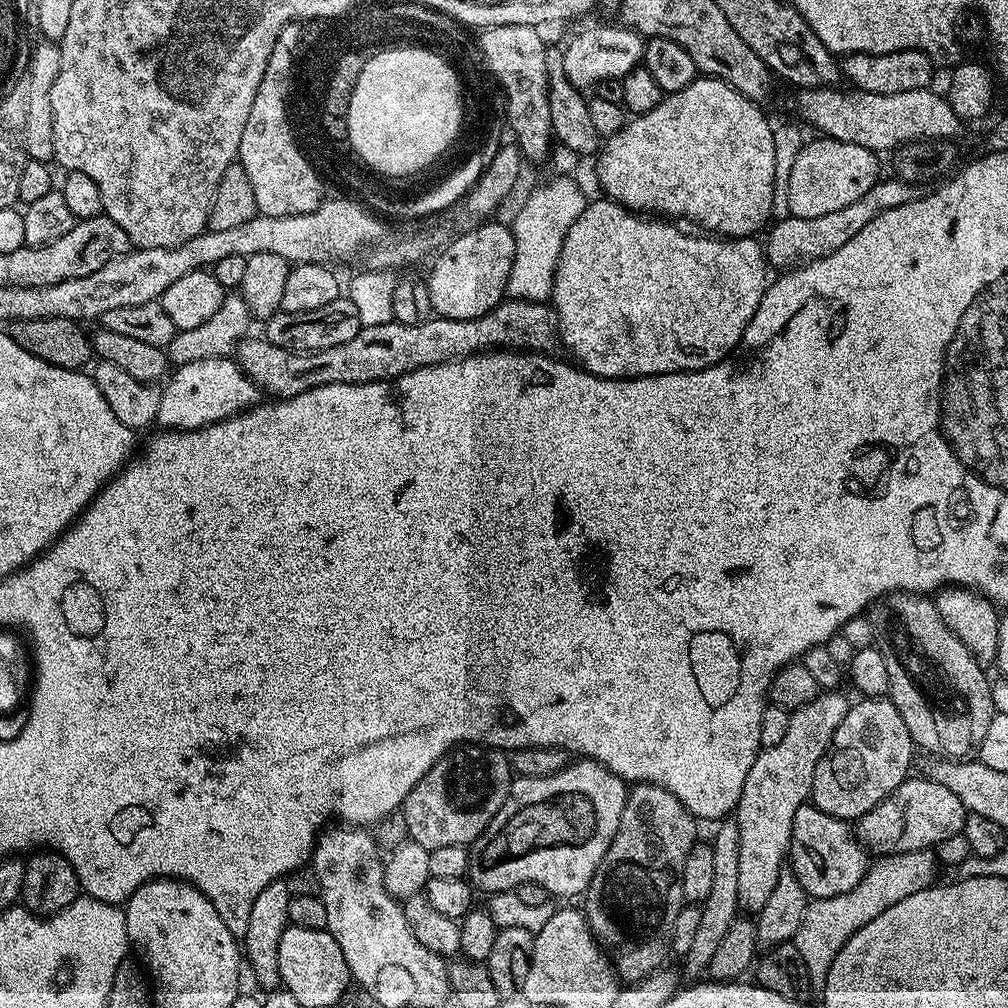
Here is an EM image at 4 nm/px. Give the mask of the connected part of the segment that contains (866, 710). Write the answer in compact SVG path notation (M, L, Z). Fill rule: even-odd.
M860 698L849 707L846 718L842 718L842 726L832 739L832 746L818 762L818 770L814 770L811 803L818 810L830 814L839 820L855 822L865 816L882 798L887 796L902 783L909 779L912 768L912 752L914 745L910 738L910 730L906 730L906 722L902 722L902 714L892 705L888 698Z

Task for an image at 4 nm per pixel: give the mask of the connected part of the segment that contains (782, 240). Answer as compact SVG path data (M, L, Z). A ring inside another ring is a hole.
M899 178L884 179L877 179L876 184L870 186L870 190L862 194L862 198L858 198L858 202L850 202L850 206L834 210L822 218L798 218L788 214L785 215L785 220L778 221L776 225L773 223L772 233L768 236L768 244L766 243L766 259L769 265L773 269L780 268L776 270L791 270L807 261L828 256L838 250L838 246L846 246L846 242L850 242L850 238L854 238L854 234L858 234L858 230L862 230L866 222L878 218L878 214L917 199L917 185L908 184Z

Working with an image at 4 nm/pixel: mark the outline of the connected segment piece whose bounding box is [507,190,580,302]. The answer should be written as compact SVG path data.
M534 190L527 193L524 205L510 220L514 234L514 262L510 266L507 295L513 300L544 302L552 295L554 274L558 266L558 254L562 254L562 242L574 222L580 217L576 208L540 208L534 198Z

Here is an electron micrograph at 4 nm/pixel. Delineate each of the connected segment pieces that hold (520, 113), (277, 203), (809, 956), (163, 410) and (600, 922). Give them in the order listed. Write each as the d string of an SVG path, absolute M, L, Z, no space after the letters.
M511 24L483 29L479 33L479 51L491 61L494 73L504 81L503 107L506 109L506 124L513 132L514 143L520 148L525 161L549 159L554 148L552 123L550 122L550 98L546 54L549 45L540 37L541 29L530 24Z
M288 24L274 42L274 50L270 50L266 74L262 74L250 118L246 118L246 130L242 130L238 163L246 170L250 186L254 186L256 211L262 216L290 215L294 208L310 214L310 206L302 206L302 188L306 200L322 200L320 175L303 158L304 150L296 152L298 148L292 148L292 136L288 136L288 124L284 124L284 84L288 84L288 68L292 68L292 44L296 44L296 27Z
M924 849L877 857L869 865L862 881L858 882L853 890L834 895L833 898L809 901L792 943L806 964L815 997L823 997L826 975L829 974L834 958L858 929L873 921L890 906L894 906L895 902L908 898L935 883L936 854L933 849Z
M226 356L202 358L202 362L179 365L167 377L155 423L160 424L159 427L164 430L193 432L196 428L205 428L231 416L238 416L250 408L255 408L261 400L261 389L245 375L235 359Z
M640 782L629 791L628 801L622 810L620 829L614 834L588 891L582 896L582 911L590 930L610 953L610 963L621 981L637 984L665 967L667 960L664 959L670 956L672 947L674 918L678 918L686 906L682 870L686 866L686 854L690 854L698 842L696 827L696 817L686 810L686 806L682 806L678 797L670 794L670 790L657 784Z

